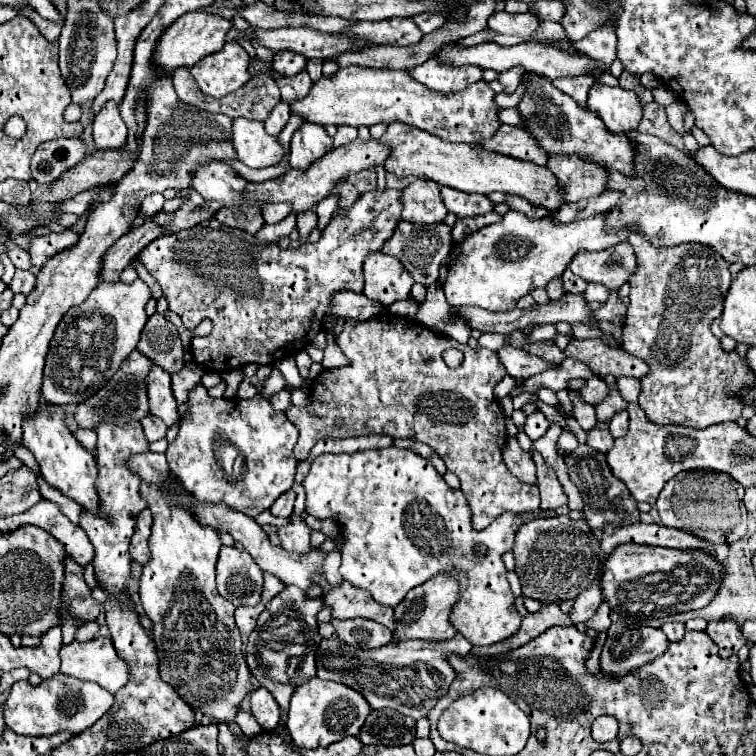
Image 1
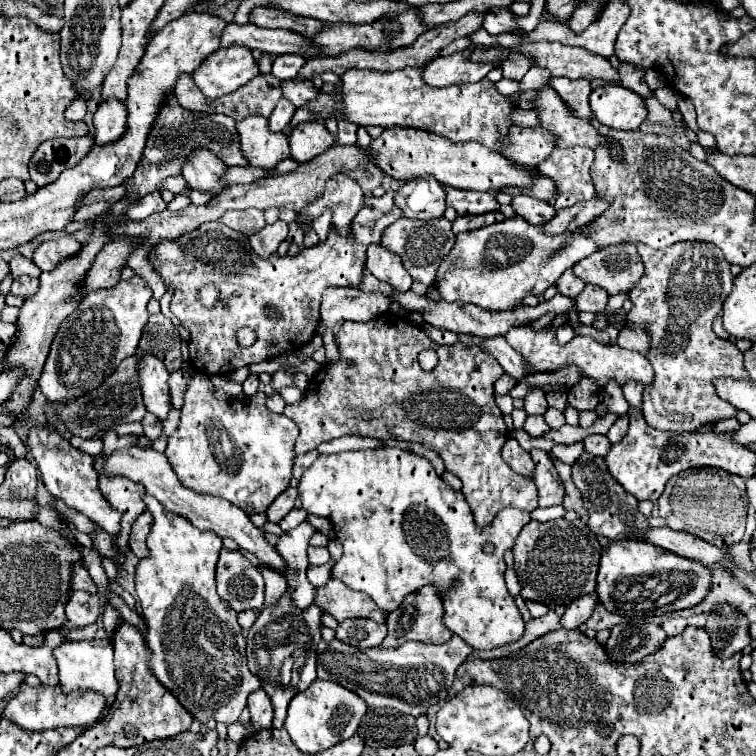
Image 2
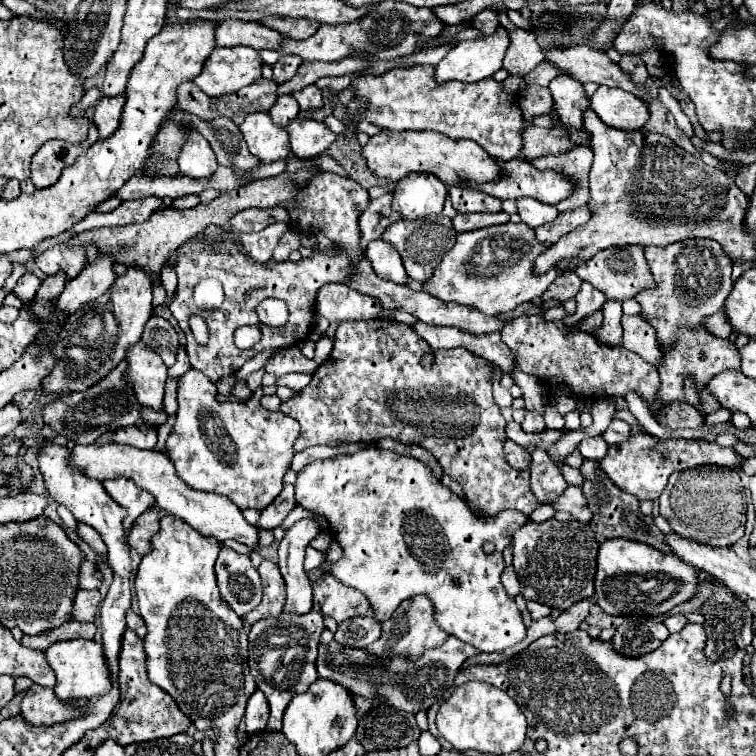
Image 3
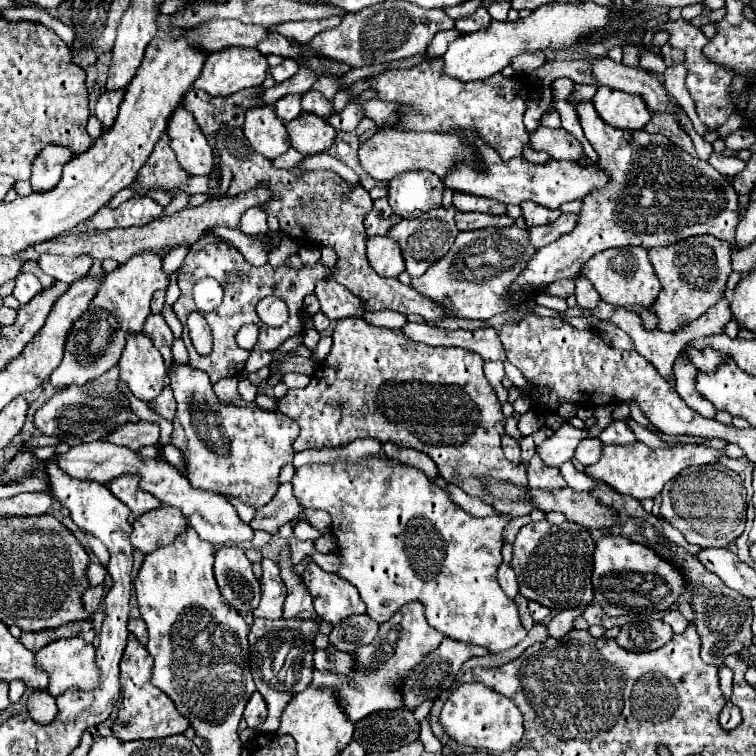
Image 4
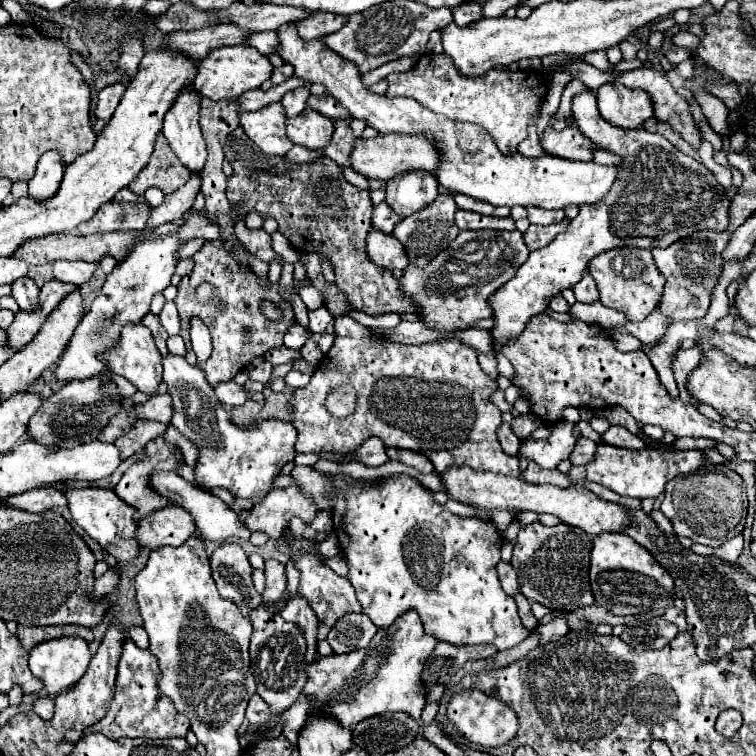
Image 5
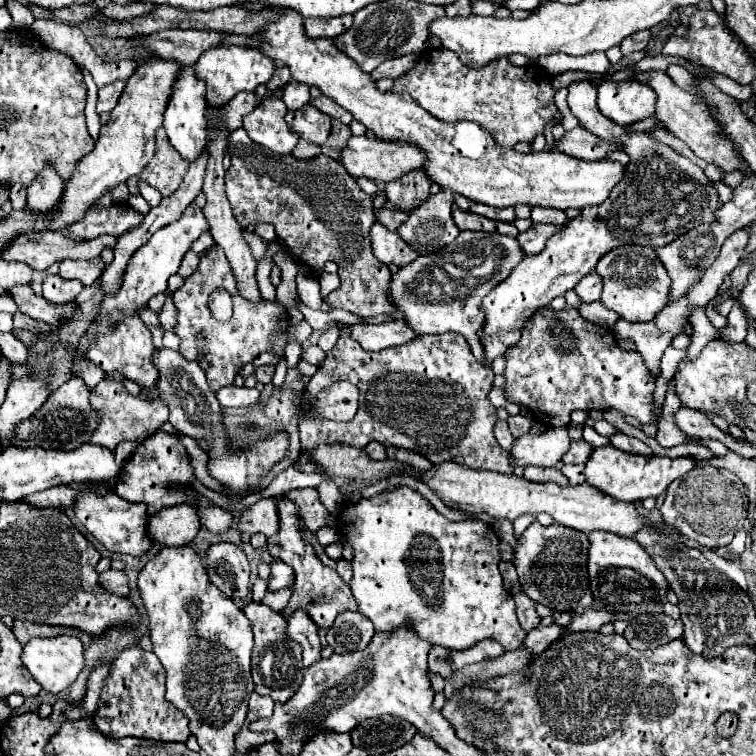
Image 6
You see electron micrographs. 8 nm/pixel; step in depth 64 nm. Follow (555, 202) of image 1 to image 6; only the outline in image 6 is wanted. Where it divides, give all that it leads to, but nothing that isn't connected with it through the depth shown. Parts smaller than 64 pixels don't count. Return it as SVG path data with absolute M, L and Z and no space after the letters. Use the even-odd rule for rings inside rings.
M352 136L346 144L346 148L342 150L340 162L354 178L364 176L370 180L390 182L390 180L404 176L404 172L420 168L420 164L424 164L424 156L420 156L420 150L412 148L412 144L396 144L394 140L390 142L390 140L376 140L376 138L368 138L368 136Z

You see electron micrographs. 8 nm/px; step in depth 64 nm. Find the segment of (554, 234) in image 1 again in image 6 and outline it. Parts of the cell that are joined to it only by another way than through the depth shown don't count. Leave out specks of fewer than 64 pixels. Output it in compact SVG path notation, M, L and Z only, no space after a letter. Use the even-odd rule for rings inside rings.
M460 232L458 238L444 246L440 252L418 256L414 262L402 266L390 282L390 296L394 304L404 312L406 322L420 334L444 334L444 332L456 332L462 334L470 346L475 358L484 365L491 367L483 355L483 347L480 345L479 332L484 324L484 310L480 308L482 298L496 288L502 280L510 276L514 266L524 258L520 252L520 244L516 244L514 236L504 236L498 232Z

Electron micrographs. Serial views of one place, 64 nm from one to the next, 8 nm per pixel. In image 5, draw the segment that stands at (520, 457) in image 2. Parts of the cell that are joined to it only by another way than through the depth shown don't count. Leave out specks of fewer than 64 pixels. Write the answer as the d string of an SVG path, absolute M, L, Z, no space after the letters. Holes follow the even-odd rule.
M502 424L498 428L498 440L502 444L502 450L508 454L508 456L518 456L518 450L520 450L520 440L514 436L512 428L508 424Z

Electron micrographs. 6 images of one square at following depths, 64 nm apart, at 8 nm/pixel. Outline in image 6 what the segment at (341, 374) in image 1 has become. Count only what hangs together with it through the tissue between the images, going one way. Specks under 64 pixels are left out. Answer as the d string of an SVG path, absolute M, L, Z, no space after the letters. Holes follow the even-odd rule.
M338 322L336 326L340 328L340 338L334 344L334 348L326 354L326 360L322 362L322 366L318 366L318 372L312 376L310 384L304 390L304 400L302 400L304 414L298 420L302 452L312 452L324 444L348 444L354 448L364 448L370 440L378 440L386 448L394 446L394 448L420 452L432 464L452 460L456 464L464 464L470 468L494 470L500 474L514 474L512 458L500 448L500 444L496 444L496 438L494 438L494 422L498 414L496 414L496 408L488 400L494 372L488 366L482 366L474 358L470 344L464 340L464 336L450 334L450 332L440 336L432 334L432 336L420 336L414 342L404 346L384 348L380 352L366 352L364 348L360 348L360 344L356 344L356 340L352 340L348 332L350 328L348 324ZM340 380L348 380L360 390L360 406L356 416L350 422L330 422L318 416L308 416L304 406L310 404L310 400L316 394L320 394L324 388Z

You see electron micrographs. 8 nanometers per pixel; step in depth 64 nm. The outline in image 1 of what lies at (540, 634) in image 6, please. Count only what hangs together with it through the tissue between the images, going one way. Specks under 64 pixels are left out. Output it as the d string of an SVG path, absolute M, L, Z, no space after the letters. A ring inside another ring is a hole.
M598 572L598 578L584 590L580 592L580 596L576 598L572 610L570 610L570 616L572 616L572 622L578 624L578 622L586 622L588 618L594 616L594 612L598 610L598 606L604 602L604 596L602 596L602 588L600 588L600 572Z

